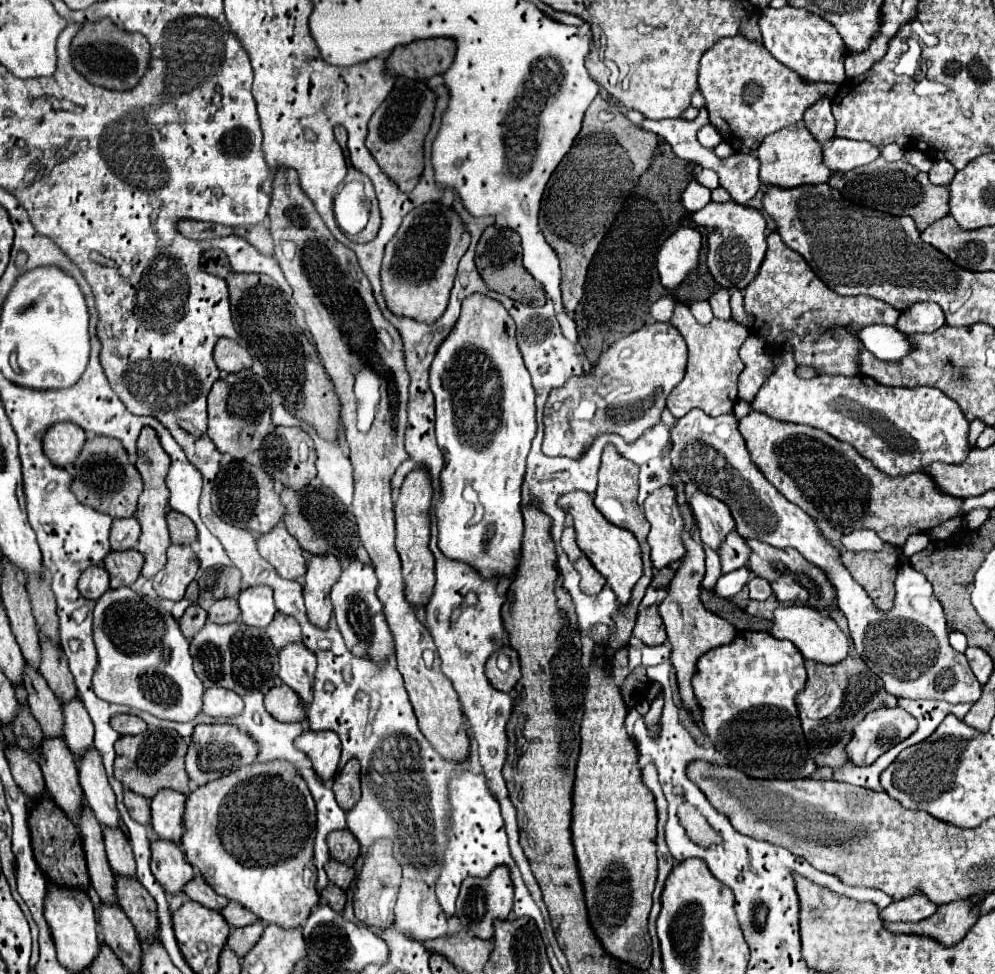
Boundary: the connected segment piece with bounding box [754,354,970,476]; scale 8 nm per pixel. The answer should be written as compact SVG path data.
M780 354L776 368L754 398L754 410L776 420L806 424L826 430L830 436L852 444L864 458L888 476L924 472L934 462L962 464L968 458L970 422L958 402L938 388L894 388L870 376L816 376L802 380L794 376L797 365L792 354Z

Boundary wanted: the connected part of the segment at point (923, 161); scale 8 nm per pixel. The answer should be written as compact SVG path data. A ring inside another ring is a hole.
M906 150L904 160L906 160L908 164L912 164L914 168L918 168L920 172L928 172L930 166L932 166L932 160L930 160L924 152L920 152L920 150Z

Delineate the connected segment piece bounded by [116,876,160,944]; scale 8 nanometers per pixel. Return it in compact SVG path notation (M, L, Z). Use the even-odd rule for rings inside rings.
M116 876L118 904L136 928L140 942L158 942L158 916L154 898L140 886L138 880Z

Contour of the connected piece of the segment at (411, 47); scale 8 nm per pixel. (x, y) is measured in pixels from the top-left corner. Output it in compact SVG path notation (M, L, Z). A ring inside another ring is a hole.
M430 38L430 40L414 40L404 46L396 46L392 54L386 58L386 68L394 74L406 78L432 78L434 74L444 74L456 56L456 40L454 38Z

